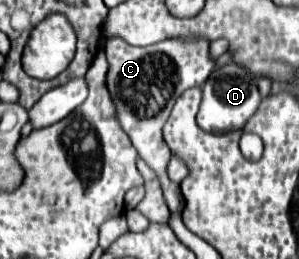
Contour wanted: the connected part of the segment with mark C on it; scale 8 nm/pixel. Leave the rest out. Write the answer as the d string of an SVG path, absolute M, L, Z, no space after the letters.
M107 38L105 56L109 62L107 70L107 90L115 104L115 114L119 126L129 136L131 144L137 148L139 156L159 172L163 195L169 210L181 212L184 206L180 186L167 178L167 162L171 158L169 146L163 142L161 128L175 104L175 98L191 86L203 86L215 68L215 60L209 54L209 40L163 40L149 48L133 48L119 38Z

